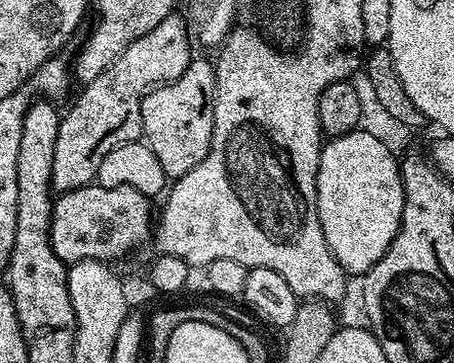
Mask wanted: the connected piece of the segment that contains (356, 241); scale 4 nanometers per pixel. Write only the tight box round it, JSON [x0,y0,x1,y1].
[315,128,405,276]

